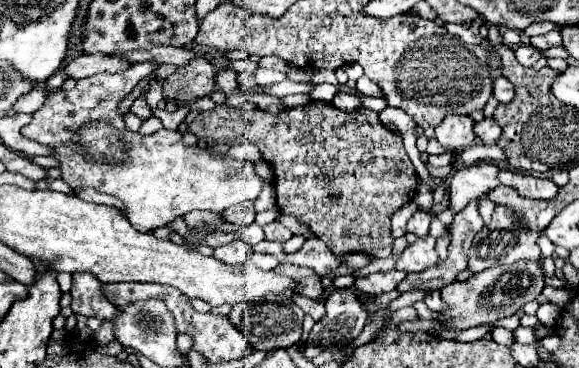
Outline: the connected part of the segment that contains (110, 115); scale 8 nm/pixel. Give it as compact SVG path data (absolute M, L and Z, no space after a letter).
M142 62L142 66L130 66L124 72L102 72L76 80L72 90L52 92L44 106L32 114L32 122L22 128L22 136L52 150L52 156L60 162L58 168L62 172L62 180L74 192L90 186L118 198L122 202L120 212L140 232L152 232L168 226L176 218L194 210L222 212L234 204L256 200L262 190L262 180L254 174L252 162L240 164L228 156L212 156L208 150L198 146L184 146L182 134L174 130L162 128L150 136L142 136L138 132L138 146L130 150L130 162L122 162L122 166L114 166L112 160L82 156L82 150L74 146L74 130L78 130L78 126L86 126L86 122L110 122L110 126L126 130L126 114L122 114L118 106L152 70L156 70L156 66Z

